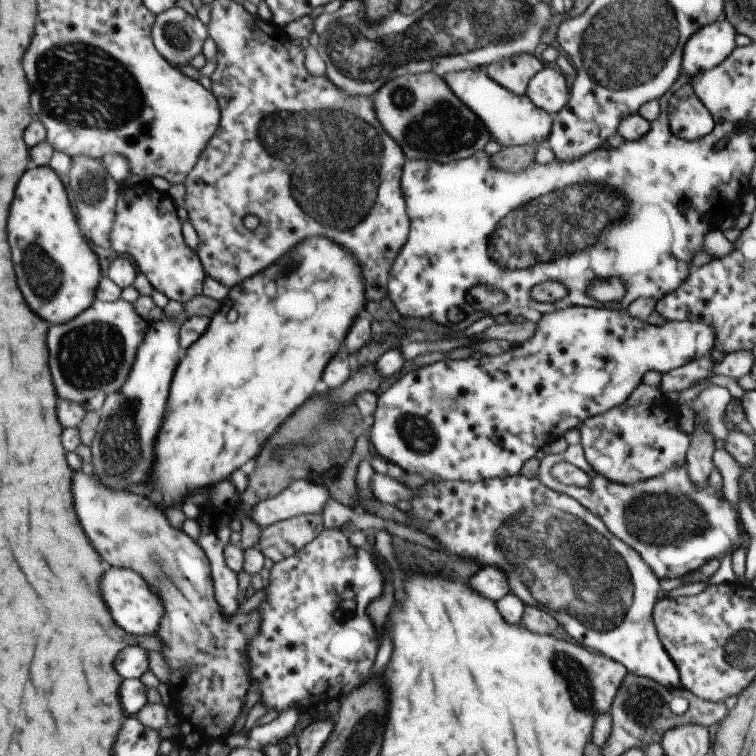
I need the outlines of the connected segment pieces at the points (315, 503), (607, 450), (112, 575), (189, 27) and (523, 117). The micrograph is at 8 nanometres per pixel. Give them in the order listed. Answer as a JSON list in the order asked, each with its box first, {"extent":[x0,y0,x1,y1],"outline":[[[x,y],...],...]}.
[{"extent":[252,479,329,528],"outline":[[[299,479],[292,482],[275,498],[262,500],[252,510],[252,522],[261,528],[302,514],[323,514],[329,492],[324,484],[314,479]]]},{"extent":[579,395,690,486],"outline":[[[664,395],[650,403],[628,406],[626,402],[603,414],[586,418],[579,428],[586,462],[610,482],[632,486],[686,464],[690,436],[679,426],[679,406]]]},{"extent":[104,568,165,635],"outline":[[[112,568],[108,570],[108,578],[104,578],[104,602],[108,602],[108,610],[112,610],[112,618],[120,622],[120,627],[130,635],[157,635],[160,621],[165,614],[163,599],[156,594],[150,583],[134,570]]]},{"extent":[151,7,209,67],"outline":[[[179,7],[170,8],[156,15],[156,23],[152,26],[151,36],[159,54],[175,67],[189,65],[194,56],[202,53],[204,42],[209,37],[207,26],[202,24],[199,18],[190,16]]]},{"extent":[443,68,552,147],"outline":[[[483,68],[447,73],[443,80],[452,93],[486,124],[490,136],[498,141],[498,144],[503,147],[532,144],[532,142],[545,145],[552,130],[552,115],[534,106],[526,95],[520,96],[505,90],[489,78]]]}]

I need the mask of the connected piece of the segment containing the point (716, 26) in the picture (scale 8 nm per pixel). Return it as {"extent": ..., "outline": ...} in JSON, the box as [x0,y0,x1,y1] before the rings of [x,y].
{"extent":[681,18,737,77],"outline":[[[724,18],[700,28],[684,46],[681,71],[692,77],[719,66],[737,48],[737,34]]]}

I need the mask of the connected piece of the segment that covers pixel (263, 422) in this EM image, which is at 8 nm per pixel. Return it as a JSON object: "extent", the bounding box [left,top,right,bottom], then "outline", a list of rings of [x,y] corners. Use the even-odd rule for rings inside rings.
{"extent":[152,236,366,504],"outline":[[[320,236],[306,238],[306,242],[296,246],[296,250],[284,254],[284,258],[280,258],[280,262],[264,268],[259,274],[254,274],[240,285],[234,286],[228,292],[228,296],[220,302],[220,310],[212,316],[208,330],[186,350],[186,356],[182,358],[182,362],[179,362],[178,370],[175,371],[176,382],[171,382],[172,402],[168,402],[170,412],[168,412],[168,418],[164,420],[160,434],[158,434],[160,442],[156,442],[156,460],[154,460],[154,470],[152,470],[152,480],[154,480],[154,488],[158,492],[158,500],[162,496],[164,504],[178,504],[178,502],[186,500],[190,496],[190,492],[194,492],[194,490],[208,488],[208,486],[224,480],[224,478],[226,480],[231,479],[233,472],[240,469],[249,460],[256,458],[261,452],[264,442],[268,442],[274,432],[300,406],[303,406],[314,396],[314,388],[318,384],[326,364],[330,362],[330,358],[336,352],[343,350],[342,342],[344,342],[352,322],[356,320],[358,312],[362,310],[364,300],[366,300],[364,278],[362,278],[362,270],[360,270],[358,260],[352,254],[348,254],[348,250],[338,246],[336,242],[332,242],[328,238],[320,238]],[[228,312],[234,312],[232,322],[228,320]]]}

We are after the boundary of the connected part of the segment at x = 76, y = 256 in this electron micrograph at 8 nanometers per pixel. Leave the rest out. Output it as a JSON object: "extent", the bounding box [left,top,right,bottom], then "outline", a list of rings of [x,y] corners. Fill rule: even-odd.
{"extent":[8,165,101,324],"outline":[[[48,165],[28,170],[20,178],[10,206],[8,242],[18,286],[40,318],[62,324],[94,305],[101,282],[100,264],[78,228],[58,174]]]}

